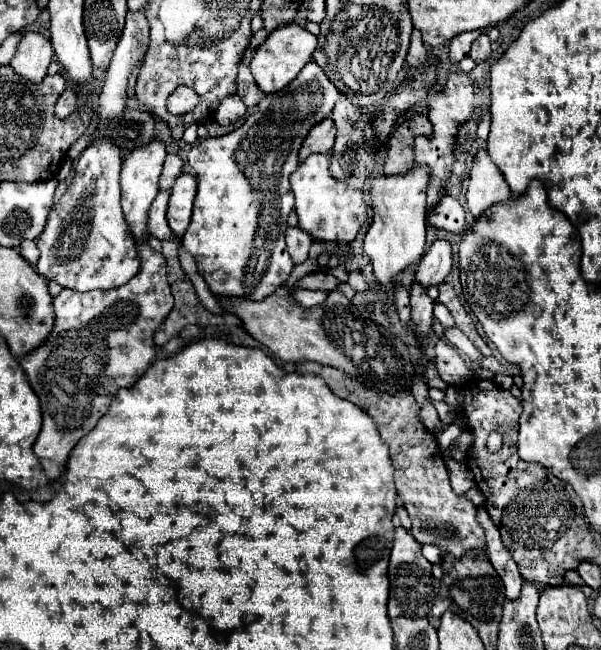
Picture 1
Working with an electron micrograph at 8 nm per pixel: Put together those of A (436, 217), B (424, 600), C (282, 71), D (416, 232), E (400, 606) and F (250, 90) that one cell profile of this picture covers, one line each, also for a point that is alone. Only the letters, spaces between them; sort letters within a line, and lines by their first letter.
A
B E
C
D
F

